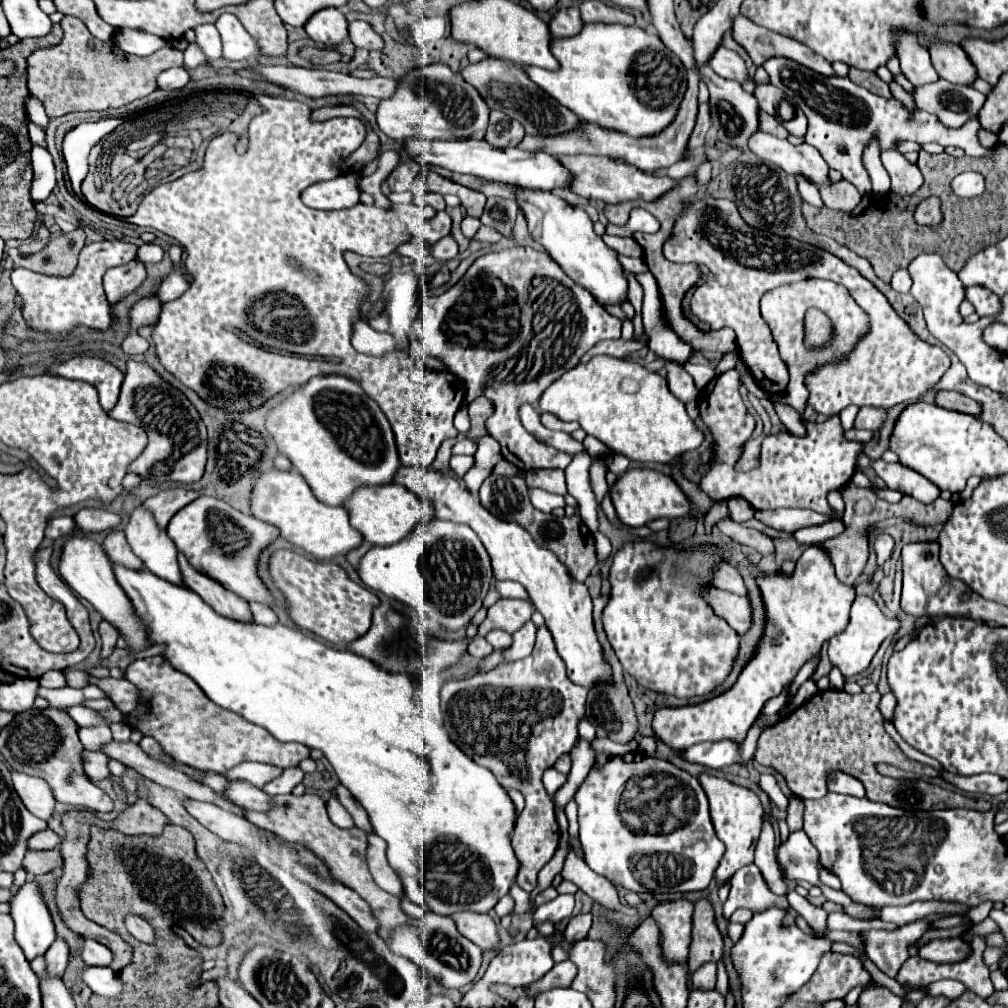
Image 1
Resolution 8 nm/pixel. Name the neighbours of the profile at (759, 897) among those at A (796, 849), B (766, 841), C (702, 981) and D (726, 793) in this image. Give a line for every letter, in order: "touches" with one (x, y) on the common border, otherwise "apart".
A: apart
B: touches (766, 882)
C: apart
D: touches (739, 869)

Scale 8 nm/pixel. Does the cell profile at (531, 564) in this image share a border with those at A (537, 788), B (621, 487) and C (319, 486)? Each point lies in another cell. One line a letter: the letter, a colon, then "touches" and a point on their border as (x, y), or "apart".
A: touches (562, 659)
B: apart
C: touches (395, 473)

